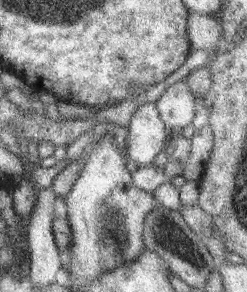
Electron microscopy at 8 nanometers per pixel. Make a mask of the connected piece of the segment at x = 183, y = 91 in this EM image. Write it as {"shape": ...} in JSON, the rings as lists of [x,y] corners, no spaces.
{"shape":[[[180,79],[166,88],[155,103],[165,126],[172,129],[174,133],[178,133],[192,123],[194,114],[199,108],[199,98],[199,95],[190,90],[186,81]]]}

